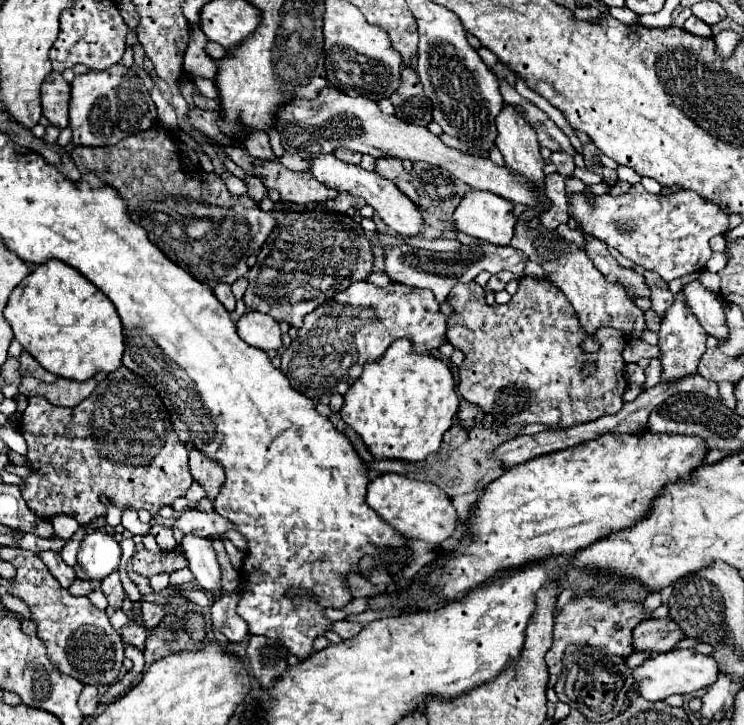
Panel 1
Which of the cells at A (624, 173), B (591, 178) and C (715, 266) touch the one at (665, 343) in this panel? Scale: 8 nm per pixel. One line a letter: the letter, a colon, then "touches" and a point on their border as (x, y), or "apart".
A: apart
B: apart
C: apart

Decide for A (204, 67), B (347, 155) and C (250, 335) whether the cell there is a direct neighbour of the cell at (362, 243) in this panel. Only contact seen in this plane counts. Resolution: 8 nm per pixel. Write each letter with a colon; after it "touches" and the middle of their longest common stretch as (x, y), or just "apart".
A: apart
B: apart
C: touches (265, 313)

